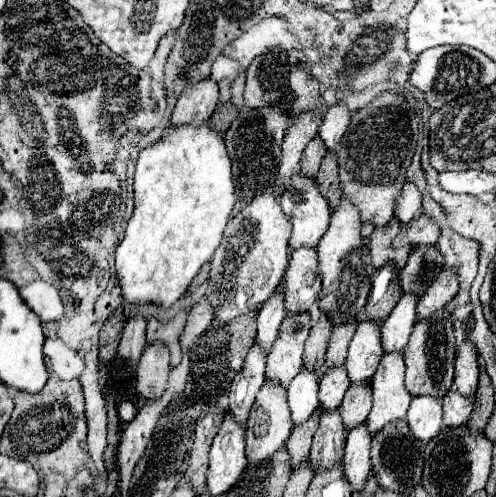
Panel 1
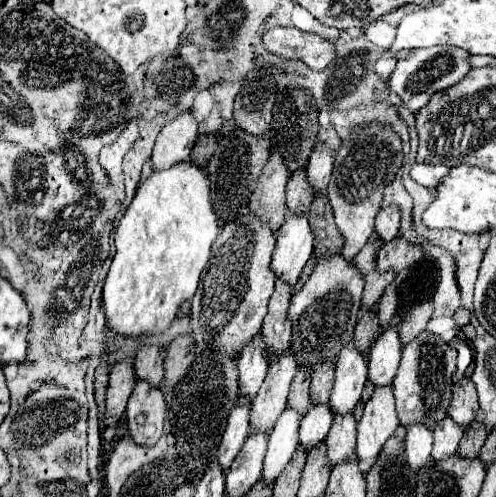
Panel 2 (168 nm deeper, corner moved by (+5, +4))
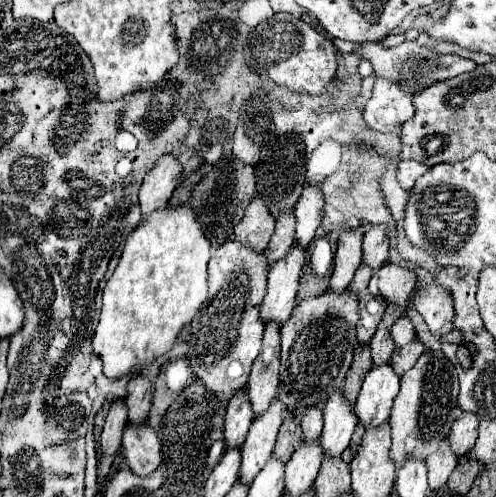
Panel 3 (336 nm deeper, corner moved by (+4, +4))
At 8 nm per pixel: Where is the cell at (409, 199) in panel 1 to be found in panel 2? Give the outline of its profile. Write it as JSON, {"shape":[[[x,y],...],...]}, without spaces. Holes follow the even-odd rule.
{"shape":[[[389,205],[379,211],[375,219],[375,233],[383,241],[391,241],[399,233],[399,225],[401,225],[401,207]]]}

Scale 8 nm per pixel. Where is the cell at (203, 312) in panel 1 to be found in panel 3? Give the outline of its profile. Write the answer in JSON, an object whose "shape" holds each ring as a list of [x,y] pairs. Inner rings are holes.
{"shape":[[[162,371],[156,379],[156,385],[154,385],[154,397],[152,397],[152,407],[150,407],[150,413],[148,413],[148,425],[150,427],[158,427],[166,409],[174,403],[176,395],[170,393],[166,387],[164,387],[164,381],[162,381]]]}

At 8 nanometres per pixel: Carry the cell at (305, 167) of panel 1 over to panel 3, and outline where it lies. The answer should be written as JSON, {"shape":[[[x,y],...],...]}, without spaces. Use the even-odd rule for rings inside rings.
{"shape":[[[292,211],[280,213],[280,217],[276,219],[276,231],[266,249],[266,261],[270,267],[276,265],[276,261],[280,261],[280,257],[284,257],[284,253],[288,253],[288,249],[292,247],[294,227],[296,227],[294,213]]]}

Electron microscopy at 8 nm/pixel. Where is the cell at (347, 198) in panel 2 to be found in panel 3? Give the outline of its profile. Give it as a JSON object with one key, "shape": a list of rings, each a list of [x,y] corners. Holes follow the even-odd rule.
{"shape":[[[346,229],[340,233],[336,259],[334,259],[334,273],[330,277],[328,291],[344,293],[362,263],[362,233],[358,229]]]}

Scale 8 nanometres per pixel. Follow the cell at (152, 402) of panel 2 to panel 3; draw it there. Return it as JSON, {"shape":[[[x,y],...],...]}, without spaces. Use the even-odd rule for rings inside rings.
{"shape":[[[128,425],[124,429],[122,451],[128,469],[138,477],[150,475],[162,461],[158,433],[148,425]]]}

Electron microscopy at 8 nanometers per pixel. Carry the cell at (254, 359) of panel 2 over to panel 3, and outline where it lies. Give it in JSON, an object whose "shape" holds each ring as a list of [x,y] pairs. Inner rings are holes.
{"shape":[[[244,389],[236,397],[232,397],[232,401],[228,401],[228,407],[226,407],[226,417],[224,417],[226,449],[242,447],[242,443],[246,441],[250,423],[252,423],[252,409],[250,409],[250,401],[248,401],[248,393]]]}

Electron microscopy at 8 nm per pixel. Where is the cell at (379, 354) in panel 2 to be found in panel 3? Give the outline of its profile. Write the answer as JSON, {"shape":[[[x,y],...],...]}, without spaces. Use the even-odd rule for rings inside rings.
{"shape":[[[392,365],[372,367],[368,377],[362,383],[354,413],[358,423],[366,429],[380,427],[388,421],[392,403],[400,391],[400,377],[394,373]]]}

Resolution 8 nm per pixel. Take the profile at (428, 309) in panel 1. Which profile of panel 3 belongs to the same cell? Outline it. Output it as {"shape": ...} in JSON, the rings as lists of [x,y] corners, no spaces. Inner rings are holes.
{"shape":[[[418,341],[418,343],[410,343],[406,347],[398,347],[394,349],[394,355],[392,355],[392,365],[394,365],[394,371],[398,373],[398,377],[402,377],[412,363],[418,361],[420,353],[424,353],[424,345]]]}

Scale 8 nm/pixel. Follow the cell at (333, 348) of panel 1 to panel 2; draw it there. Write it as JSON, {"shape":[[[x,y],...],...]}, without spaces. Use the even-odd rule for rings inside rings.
{"shape":[[[315,365],[311,375],[311,403],[327,403],[335,379],[335,365]]]}

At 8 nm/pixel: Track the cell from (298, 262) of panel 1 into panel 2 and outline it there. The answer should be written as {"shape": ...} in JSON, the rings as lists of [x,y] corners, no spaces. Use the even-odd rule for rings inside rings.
{"shape":[[[283,281],[275,283],[275,291],[269,299],[269,311],[263,321],[263,337],[267,343],[267,353],[271,357],[281,355],[291,341],[291,323],[287,321],[287,305],[291,303],[293,289],[287,289]]]}

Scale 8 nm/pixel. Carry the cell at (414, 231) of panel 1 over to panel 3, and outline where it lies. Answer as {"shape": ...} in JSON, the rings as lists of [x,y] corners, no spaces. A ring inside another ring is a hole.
{"shape":[[[386,263],[384,267],[380,267],[380,271],[376,269],[370,279],[370,293],[382,295],[390,305],[396,307],[406,307],[412,291],[414,291],[414,273],[400,265]]]}

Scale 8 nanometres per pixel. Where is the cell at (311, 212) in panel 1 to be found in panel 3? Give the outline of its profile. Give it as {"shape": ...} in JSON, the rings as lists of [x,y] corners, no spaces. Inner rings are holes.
{"shape":[[[292,247],[268,273],[268,291],[260,305],[260,321],[264,325],[276,323],[278,327],[288,321],[300,285],[300,271],[304,267],[304,251]]]}

